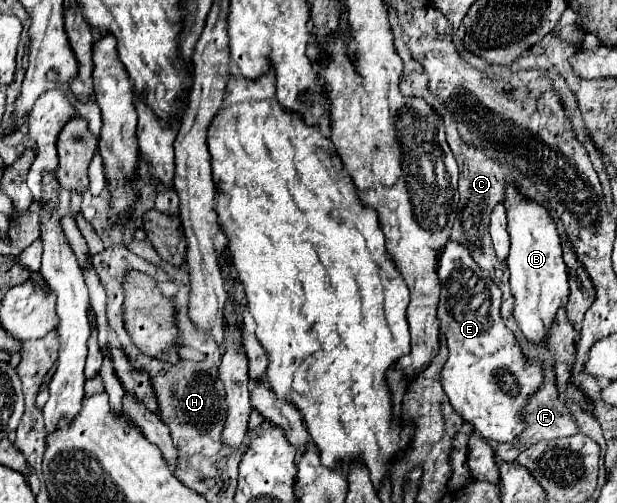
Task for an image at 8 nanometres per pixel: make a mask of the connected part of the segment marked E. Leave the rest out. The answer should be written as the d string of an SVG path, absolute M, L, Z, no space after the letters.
M449 241L441 253L441 271L437 271L441 279L441 299L437 309L439 331L447 339L449 359L441 371L443 389L453 403L453 409L473 425L475 433L493 441L513 441L523 431L521 411L527 403L527 397L543 383L541 363L529 363L523 359L523 353L513 337L513 333L503 325L499 307L501 307L501 289L485 275L481 267L473 261L467 247L457 241Z

